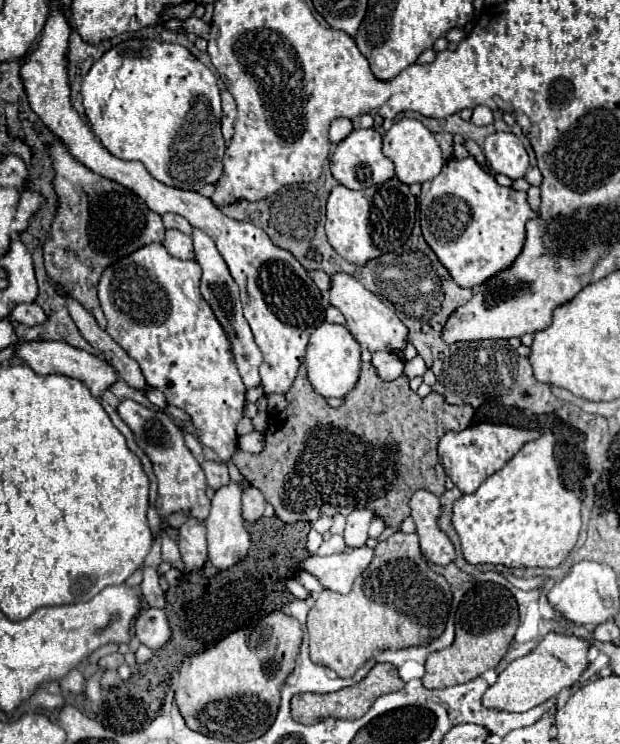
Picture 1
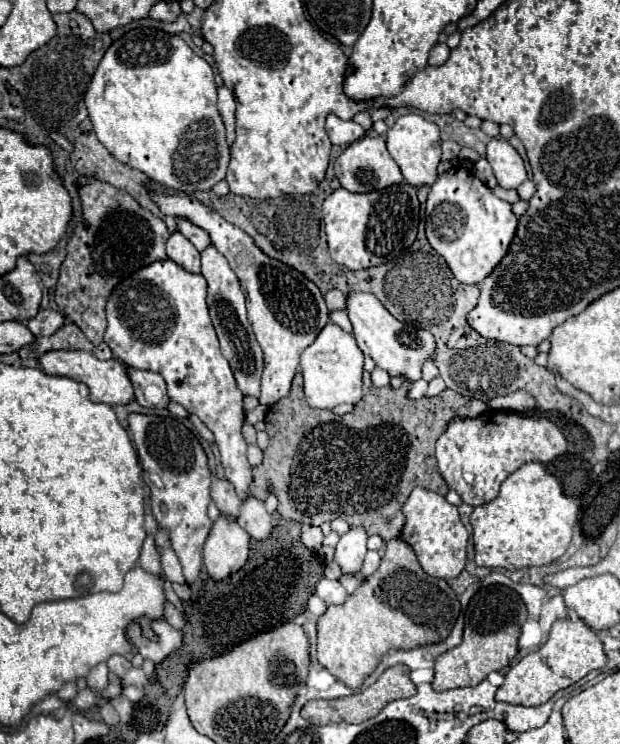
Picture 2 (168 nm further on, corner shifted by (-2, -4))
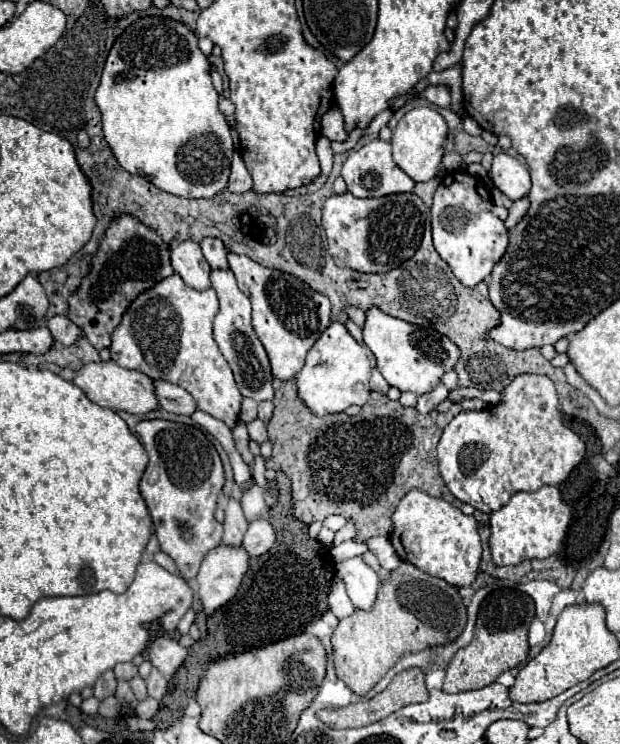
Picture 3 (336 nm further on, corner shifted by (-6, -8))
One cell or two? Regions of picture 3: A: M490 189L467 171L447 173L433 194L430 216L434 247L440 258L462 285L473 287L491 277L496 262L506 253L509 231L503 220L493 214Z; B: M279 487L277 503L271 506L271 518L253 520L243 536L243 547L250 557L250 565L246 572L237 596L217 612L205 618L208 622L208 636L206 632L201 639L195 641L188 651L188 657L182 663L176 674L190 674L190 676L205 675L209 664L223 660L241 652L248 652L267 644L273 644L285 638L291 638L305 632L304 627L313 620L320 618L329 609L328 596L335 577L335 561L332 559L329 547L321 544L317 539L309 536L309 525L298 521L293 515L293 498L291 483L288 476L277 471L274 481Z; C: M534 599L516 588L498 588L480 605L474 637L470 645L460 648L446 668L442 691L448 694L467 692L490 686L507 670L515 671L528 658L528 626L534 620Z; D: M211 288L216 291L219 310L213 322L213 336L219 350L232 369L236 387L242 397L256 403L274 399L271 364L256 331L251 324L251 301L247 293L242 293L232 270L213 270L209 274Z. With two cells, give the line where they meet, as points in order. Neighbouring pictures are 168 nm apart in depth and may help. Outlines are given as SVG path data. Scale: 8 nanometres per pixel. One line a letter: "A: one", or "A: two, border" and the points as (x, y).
A: one
B: two, border (269, 519), (268, 521), (274, 530), (275, 541), (268, 551), (250, 558)
C: one
D: one

